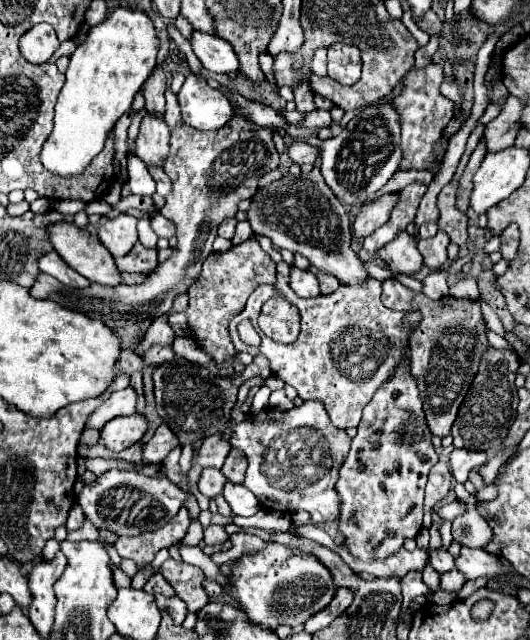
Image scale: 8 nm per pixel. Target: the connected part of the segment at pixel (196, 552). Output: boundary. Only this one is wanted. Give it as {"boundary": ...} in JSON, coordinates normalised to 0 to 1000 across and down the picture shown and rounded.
{"boundary":[[[342,853],[338,863],[342,863],[342,872],[345,872],[349,878],[357,878],[357,881],[372,881],[372,884],[387,888],[391,903],[402,906],[402,897],[413,891],[413,884],[409,884],[394,869],[387,869],[387,866],[379,863],[375,853]]]}

